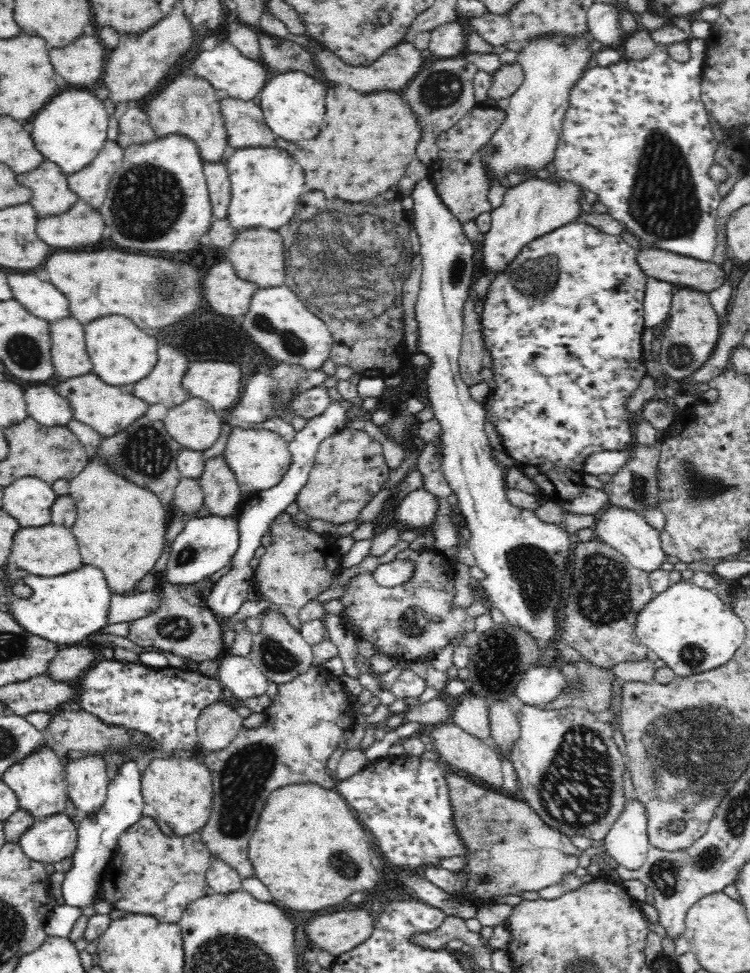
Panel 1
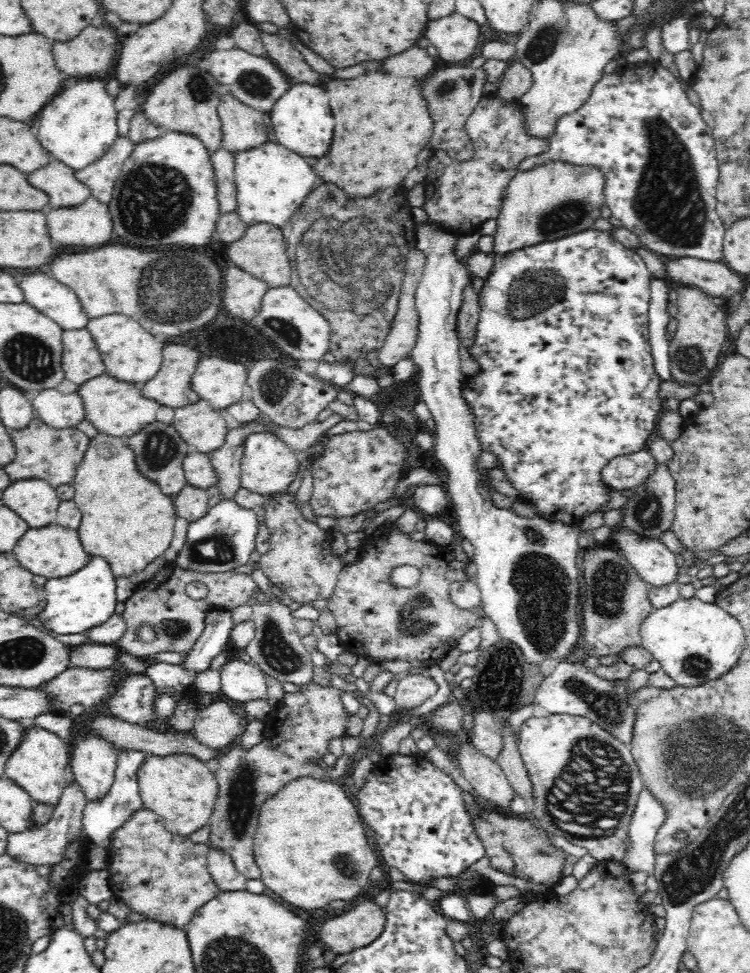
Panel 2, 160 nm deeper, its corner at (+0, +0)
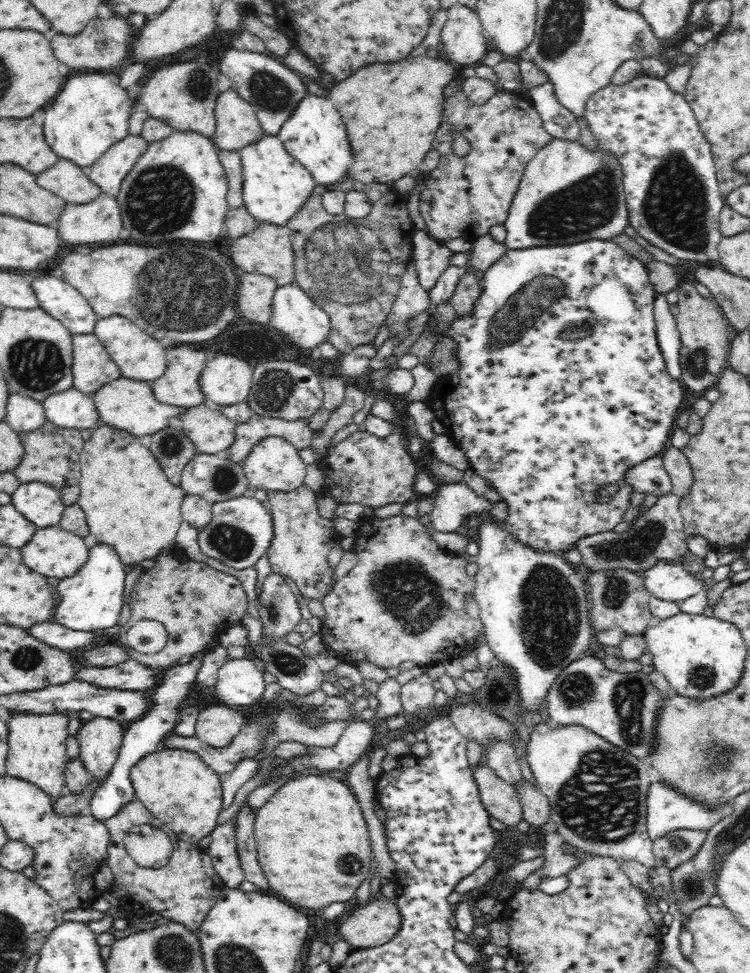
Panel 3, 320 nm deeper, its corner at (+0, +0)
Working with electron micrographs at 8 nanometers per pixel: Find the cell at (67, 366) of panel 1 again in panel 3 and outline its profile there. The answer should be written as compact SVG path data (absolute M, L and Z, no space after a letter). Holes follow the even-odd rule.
M94 333L72 336L72 356L73 388L84 392L86 395L92 396L100 391L100 388L103 388L104 385L122 377L118 365L112 360L112 357Z

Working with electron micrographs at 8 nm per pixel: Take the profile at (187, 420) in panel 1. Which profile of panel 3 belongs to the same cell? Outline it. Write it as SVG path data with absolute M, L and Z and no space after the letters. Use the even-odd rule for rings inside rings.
M201 404L186 409L180 416L184 433L196 446L197 453L225 455L235 440L235 426L219 410Z

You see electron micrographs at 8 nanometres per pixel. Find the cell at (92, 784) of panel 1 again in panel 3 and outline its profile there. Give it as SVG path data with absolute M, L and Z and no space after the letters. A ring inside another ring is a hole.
M100 716L92 717L88 722L82 723L76 738L80 748L79 757L84 761L84 767L88 769L90 778L96 777L102 782L107 777L113 764L118 760L125 729L122 727L122 721Z

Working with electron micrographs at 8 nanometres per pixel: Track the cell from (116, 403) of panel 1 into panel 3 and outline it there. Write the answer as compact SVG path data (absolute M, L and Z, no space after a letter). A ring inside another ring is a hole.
M120 377L120 379L100 388L100 391L97 391L91 398L94 400L97 412L104 425L112 426L117 430L128 431L134 436L152 435L169 428L170 419L180 418L185 409L160 403L154 397L150 386L151 383L148 381Z

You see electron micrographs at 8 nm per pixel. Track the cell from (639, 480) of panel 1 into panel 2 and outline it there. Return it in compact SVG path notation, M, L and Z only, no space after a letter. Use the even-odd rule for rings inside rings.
M657 462L654 474L644 484L630 489L634 493L634 497L628 498L626 504L621 509L623 514L622 526L626 527L628 531L634 531L636 535L642 538L655 538L656 540L660 540L663 532L671 530L675 520L675 480L669 468Z

